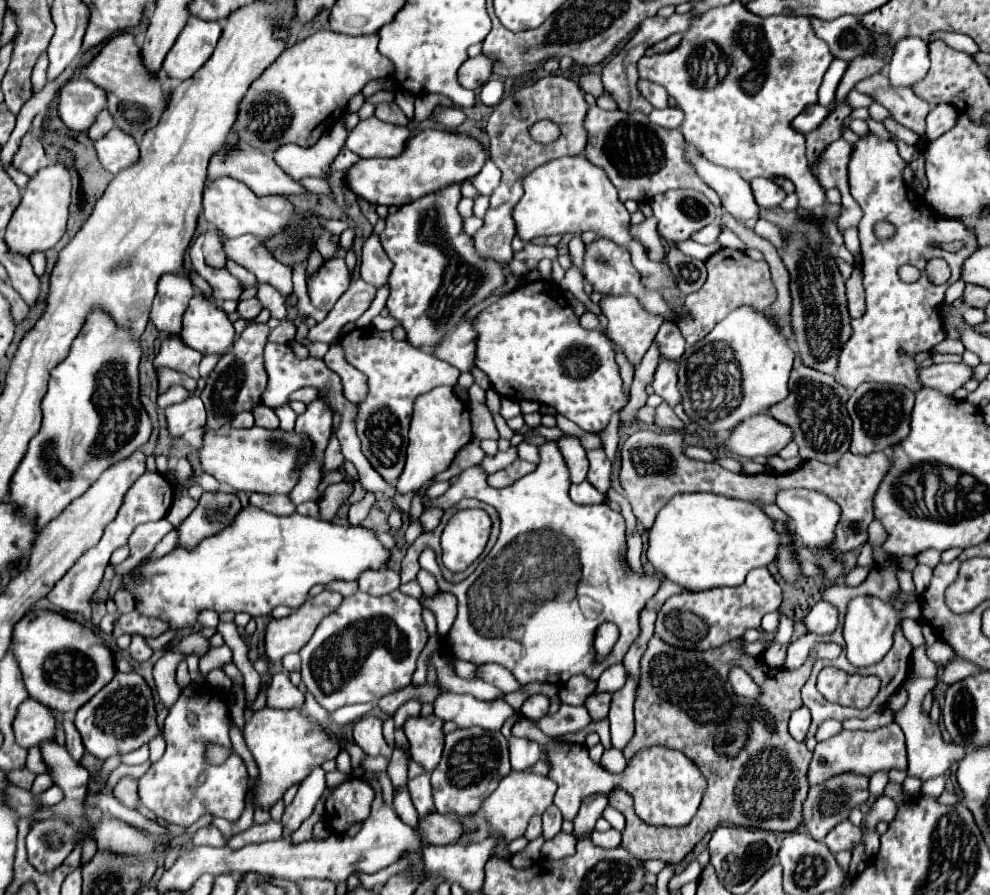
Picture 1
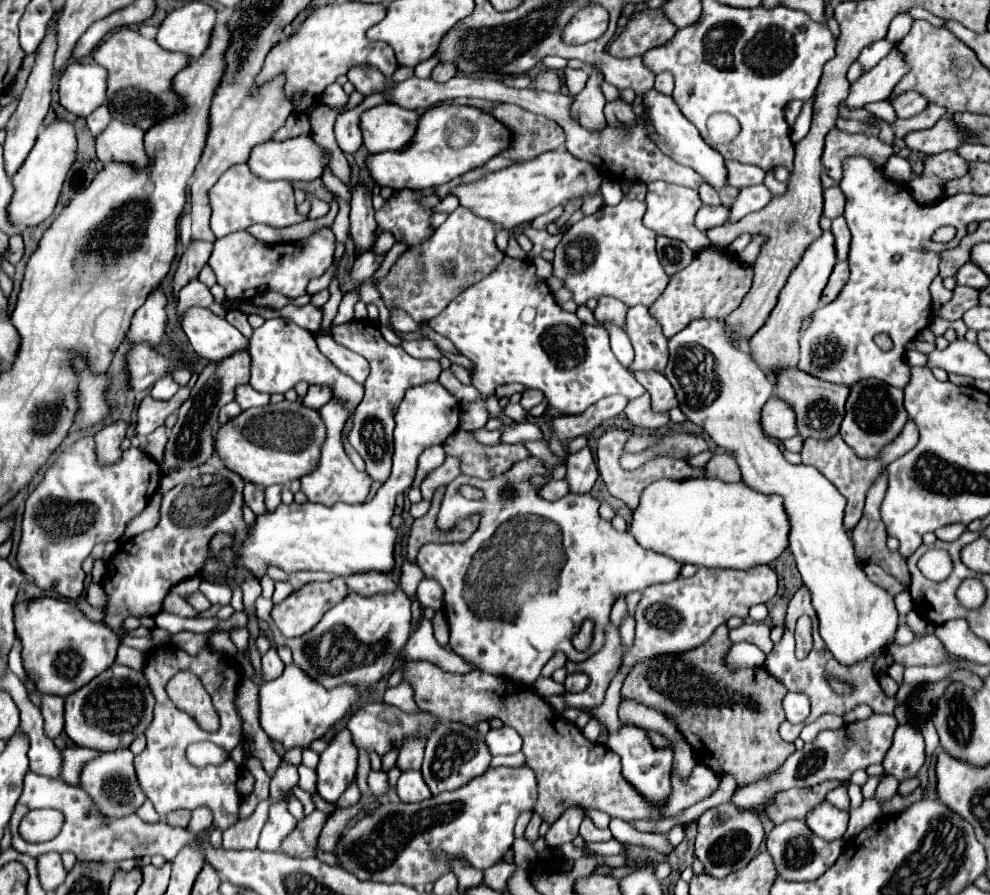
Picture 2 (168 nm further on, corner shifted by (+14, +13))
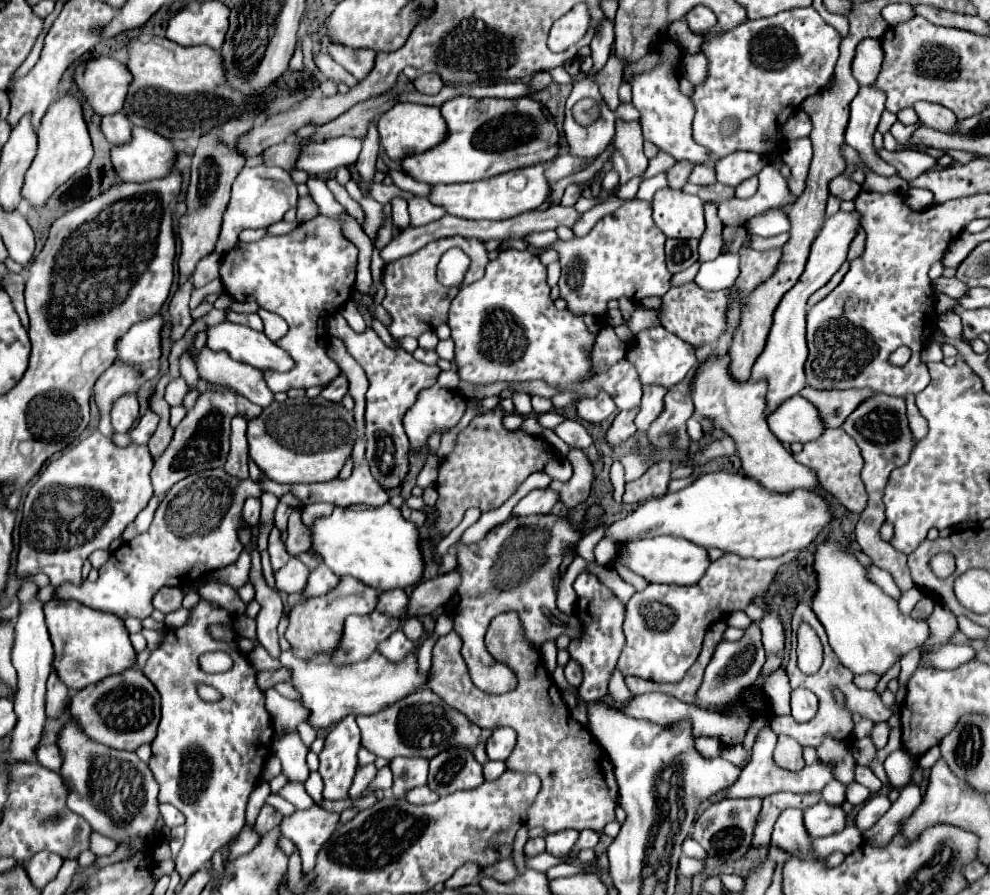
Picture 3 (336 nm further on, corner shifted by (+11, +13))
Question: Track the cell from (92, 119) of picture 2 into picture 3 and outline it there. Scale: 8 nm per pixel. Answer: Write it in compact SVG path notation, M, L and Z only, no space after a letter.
M124 113L102 117L102 133L112 145L124 145L132 139L132 125Z

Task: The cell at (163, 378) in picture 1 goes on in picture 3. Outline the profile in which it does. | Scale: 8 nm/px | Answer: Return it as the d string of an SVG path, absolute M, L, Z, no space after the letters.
M114 363L96 381L96 385L94 385L94 401L96 401L98 411L100 411L98 429L106 437L112 437L112 425L110 425L112 401L116 401L116 397L120 397L120 393L138 391L138 377L140 377L138 369Z

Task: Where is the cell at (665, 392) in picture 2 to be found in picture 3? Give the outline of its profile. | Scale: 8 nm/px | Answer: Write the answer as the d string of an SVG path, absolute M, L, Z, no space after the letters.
M648 385L644 387L644 397L642 397L642 405L640 411L636 415L636 427L638 431L648 431L648 427L652 425L652 421L660 415L660 409L664 409L664 393L668 389L660 387L660 385Z

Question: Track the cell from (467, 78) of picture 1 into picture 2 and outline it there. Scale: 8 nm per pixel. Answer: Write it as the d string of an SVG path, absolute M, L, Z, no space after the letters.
M439 63L433 73L431 73L431 79L437 81L437 83L445 83L449 79L453 79L457 75L457 65L455 63Z

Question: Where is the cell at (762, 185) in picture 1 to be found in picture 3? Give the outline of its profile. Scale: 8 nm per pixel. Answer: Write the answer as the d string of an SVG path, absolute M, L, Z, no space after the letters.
M732 153L716 161L716 179L724 185L736 187L744 179L758 175L766 163L766 157L760 153Z

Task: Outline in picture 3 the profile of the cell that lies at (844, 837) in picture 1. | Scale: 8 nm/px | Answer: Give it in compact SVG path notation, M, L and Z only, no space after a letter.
M818 801L804 811L804 827L810 837L828 837L846 827L846 815L842 807Z

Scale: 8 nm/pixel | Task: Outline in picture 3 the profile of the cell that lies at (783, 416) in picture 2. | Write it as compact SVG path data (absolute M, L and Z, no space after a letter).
M802 395L790 397L774 413L770 413L768 427L786 445L814 441L826 429L818 409Z

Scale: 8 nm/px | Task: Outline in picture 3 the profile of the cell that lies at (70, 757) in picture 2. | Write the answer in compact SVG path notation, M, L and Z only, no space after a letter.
M40 745L40 747L36 747L36 761L52 771L58 771L62 757L60 757L60 751L56 745Z

